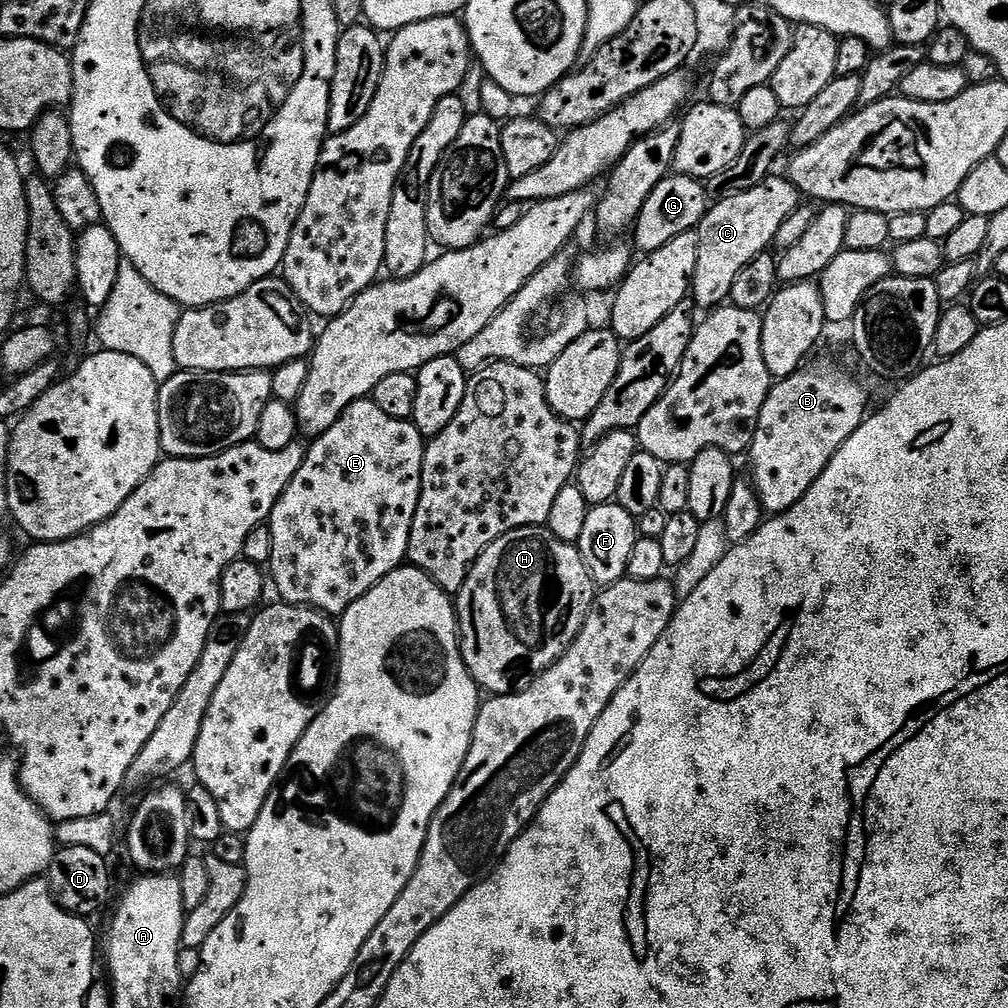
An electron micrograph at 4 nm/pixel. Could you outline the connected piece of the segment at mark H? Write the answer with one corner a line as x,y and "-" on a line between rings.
544,526
519,528
518,530
510,530
510,534
502,534
502,538
498,538
493,542
474,561
471,570
468,572
466,582
454,596
458,635
460,637
460,653
464,656
464,664
468,668
468,673
476,679
477,685
485,693
492,696
508,696
514,691
527,688
531,681
535,680
541,672
545,672
572,645
574,638
580,632
580,627
584,624
584,619
587,618
588,612
592,608
593,599
594,581
592,575
588,572
588,567
584,565
584,560
580,556
580,549
576,544
562,542
553,532
549,532
547,527

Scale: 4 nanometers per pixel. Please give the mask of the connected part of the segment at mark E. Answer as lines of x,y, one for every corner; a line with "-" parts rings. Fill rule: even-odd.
370,398
356,400
341,414
338,422
330,426
322,435
315,437
307,445
302,466
294,474
294,478
284,488
284,493
276,499
276,505
272,515
266,523
270,534
274,538
274,554
267,562
270,569
270,580
276,583
276,592
281,601
286,604
301,604
304,608
316,608
319,612
326,612
333,618
344,615
344,611
350,607
362,594
369,592
375,584
386,574
390,574
395,568
405,563
408,555
408,543
410,542
410,526
414,522
414,510
418,506
420,497
420,483
422,482
422,462
424,461
424,446
426,439
418,431
411,420
399,420
390,418

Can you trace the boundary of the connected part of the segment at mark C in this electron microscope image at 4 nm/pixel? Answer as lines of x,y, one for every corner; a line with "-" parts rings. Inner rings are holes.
769,175
768,179
758,182
758,186
750,190
717,199
704,213
695,229
698,238
698,262
694,262
690,296
691,299
696,299
697,306
704,308
703,310
711,310
728,300
730,286
734,286
738,270
742,270
742,266
746,266
746,262
750,262
750,258
754,258
759,252
767,252
773,247
778,226
782,226
782,222
786,222
788,215
801,203
802,197
796,187
783,175
776,175

